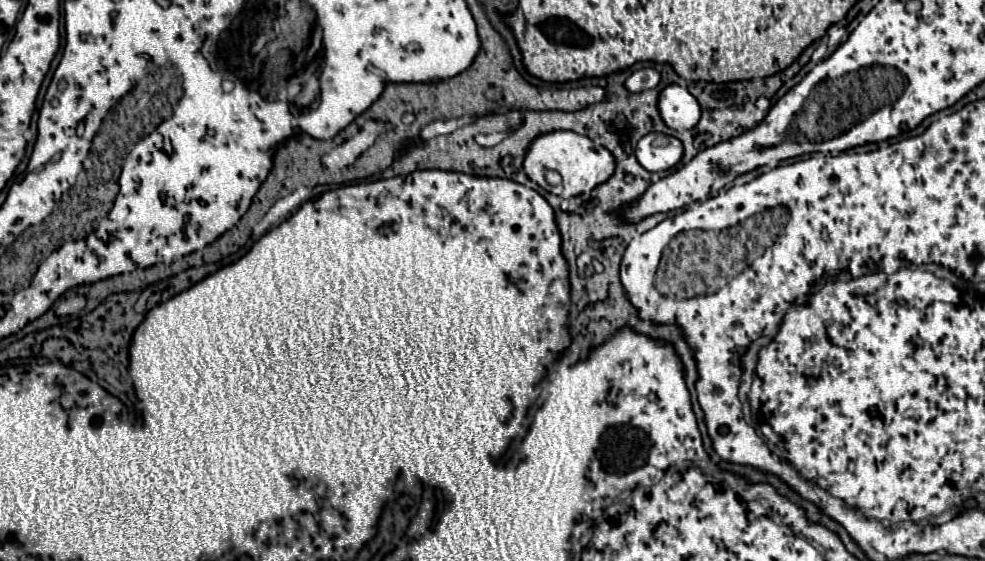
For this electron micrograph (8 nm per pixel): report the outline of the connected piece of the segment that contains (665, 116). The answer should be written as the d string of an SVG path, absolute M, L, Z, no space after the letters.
M668 85L662 89L658 97L658 111L662 121L674 131L692 129L700 119L698 101L688 93L686 87L680 85Z

